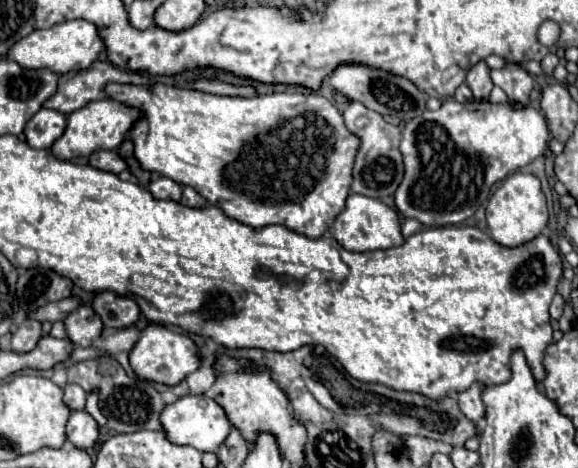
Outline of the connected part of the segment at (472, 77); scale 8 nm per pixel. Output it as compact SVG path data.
M479 61L477 65L473 65L467 71L465 83L473 91L475 99L487 99L489 93L491 93L491 89L493 89L493 83L491 83L491 77L489 77L489 67L483 61Z

